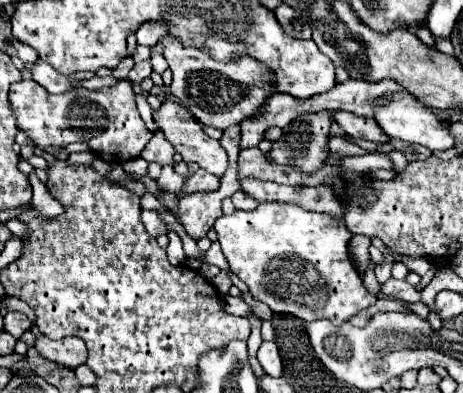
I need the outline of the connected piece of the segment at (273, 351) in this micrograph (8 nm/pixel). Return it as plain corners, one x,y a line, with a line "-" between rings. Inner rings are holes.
264,341
258,349
258,361
262,365
262,369
272,375
272,377
280,377
282,375
282,359
278,353
278,347
274,341

